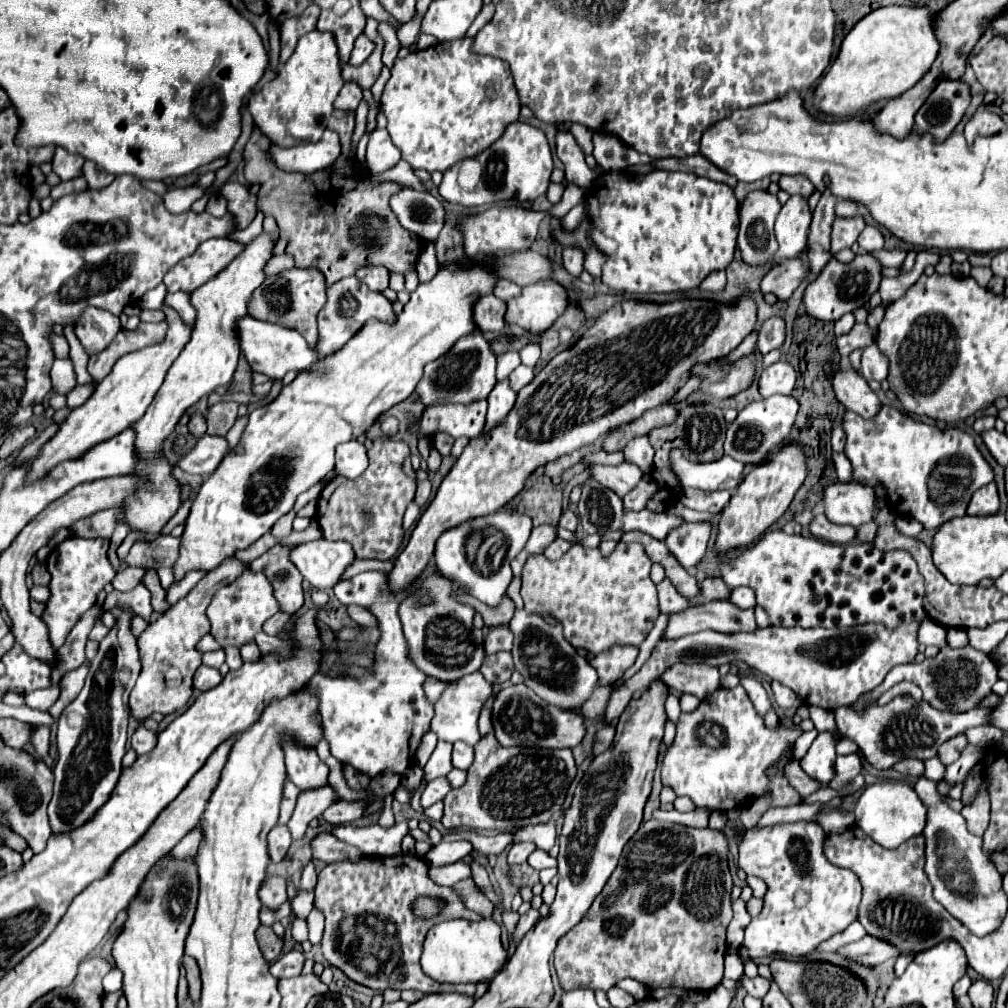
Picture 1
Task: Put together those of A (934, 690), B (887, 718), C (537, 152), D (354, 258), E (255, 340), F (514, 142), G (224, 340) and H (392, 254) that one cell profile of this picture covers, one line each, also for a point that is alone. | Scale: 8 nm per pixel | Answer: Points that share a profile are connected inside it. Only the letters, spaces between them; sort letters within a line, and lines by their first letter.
A
B
C F
D H
E
G

